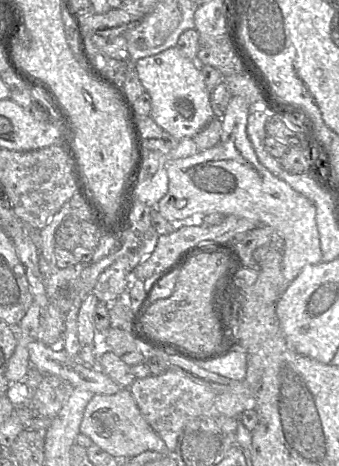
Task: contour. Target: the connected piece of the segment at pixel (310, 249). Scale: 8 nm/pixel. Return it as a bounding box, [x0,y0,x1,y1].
[153,96,322,294]

